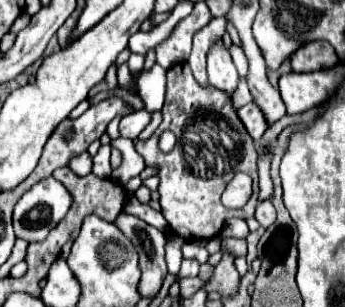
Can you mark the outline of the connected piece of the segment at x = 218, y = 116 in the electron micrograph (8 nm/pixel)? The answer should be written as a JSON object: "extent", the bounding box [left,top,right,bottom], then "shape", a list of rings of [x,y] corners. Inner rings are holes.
{"extent":[136,73,258,241],"shape":[[[168,73],[168,83],[166,83],[166,103],[162,109],[164,121],[160,123],[154,135],[148,141],[136,141],[136,151],[144,157],[146,165],[160,165],[160,207],[162,215],[166,217],[170,229],[178,233],[186,241],[206,241],[212,239],[220,233],[222,225],[232,219],[250,219],[254,217],[256,203],[258,203],[258,169],[256,169],[256,149],[252,137],[246,133],[242,121],[238,119],[236,111],[232,109],[232,101],[226,97],[226,93],[218,93],[214,87],[200,87],[192,73]],[[164,131],[172,131],[176,135],[176,147],[170,153],[162,153],[158,149],[158,139]],[[242,171],[252,177],[252,195],[248,203],[242,209],[226,209],[220,201],[222,191],[226,185],[232,181],[232,177]]]}

